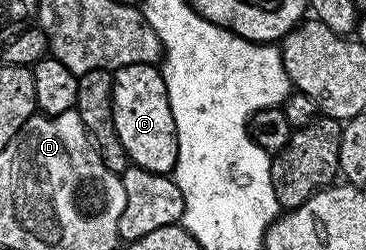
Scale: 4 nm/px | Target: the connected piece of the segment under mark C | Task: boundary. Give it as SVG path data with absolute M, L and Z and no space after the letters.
M156 64L125 65L114 72L113 121L117 125L117 137L121 137L121 145L125 145L125 153L134 166L158 175L171 175L174 172L177 161L177 133L173 125L173 109L169 109L163 72Z

